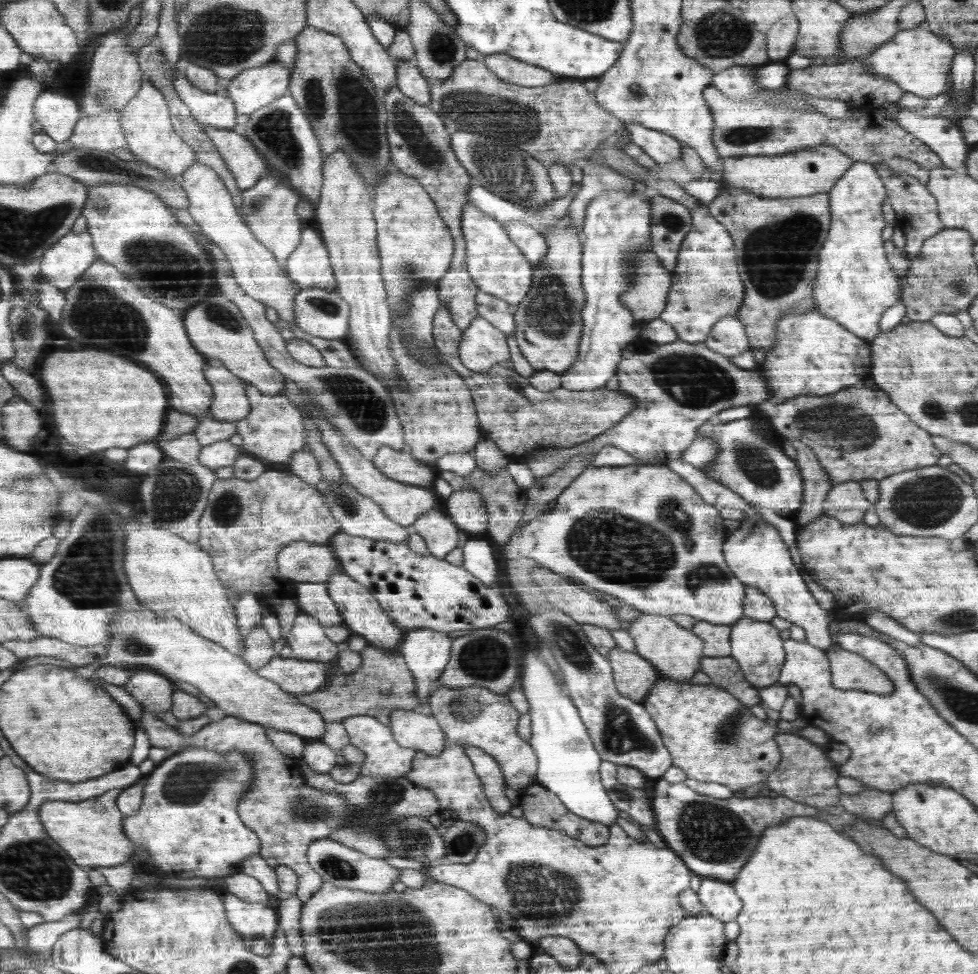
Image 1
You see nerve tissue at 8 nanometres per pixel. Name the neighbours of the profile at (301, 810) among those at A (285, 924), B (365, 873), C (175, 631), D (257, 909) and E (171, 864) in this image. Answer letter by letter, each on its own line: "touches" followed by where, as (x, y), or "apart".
A: touches (298, 898)
B: touches (307, 860)
C: touches (247, 721)
D: apart
E: touches (250, 786)

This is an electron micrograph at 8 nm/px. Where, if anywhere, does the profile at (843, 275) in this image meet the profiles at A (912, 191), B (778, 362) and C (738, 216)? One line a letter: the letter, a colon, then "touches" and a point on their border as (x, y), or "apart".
A: touches (882, 179)
B: touches (842, 325)
C: touches (820, 249)

